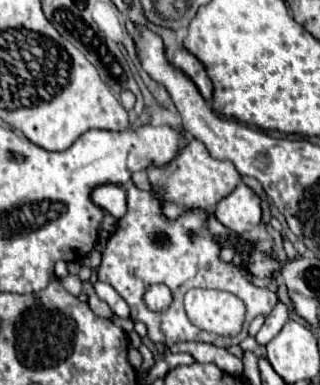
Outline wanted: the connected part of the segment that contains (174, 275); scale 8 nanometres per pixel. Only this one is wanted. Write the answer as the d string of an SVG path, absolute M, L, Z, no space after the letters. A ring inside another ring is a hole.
M130 187L126 191L128 199L128 211L122 219L118 219L118 227L114 235L108 239L104 251L102 251L102 263L98 267L98 279L112 285L124 301L132 309L132 319L142 321L148 327L148 339L154 343L164 343L168 347L184 341L202 341L198 335L204 335L202 343L212 345L234 345L240 343L246 337L248 325L258 317L274 309L276 295L268 289L258 289L248 283L244 269L234 267L232 263L220 263L218 253L220 245L214 241L214 235L204 227L204 217L200 213L188 213L178 219L168 219L162 211L158 201L150 197L150 193L140 191L138 187ZM150 283L164 283L172 289L174 301L168 311L154 313L146 309L142 303L142 293ZM202 287L202 289L220 289L236 295L246 305L246 319L242 325L242 331L236 337L220 337L216 333L208 333L192 325L192 321L186 317L184 311L184 293L188 289Z

